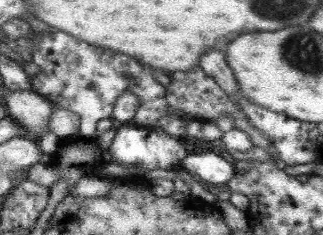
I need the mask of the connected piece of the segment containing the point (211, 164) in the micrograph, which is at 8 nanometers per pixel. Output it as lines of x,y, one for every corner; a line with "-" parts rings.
198,149
189,150
186,157
182,158
180,169
204,186
218,187
232,179
236,171
233,164
224,160
219,154

